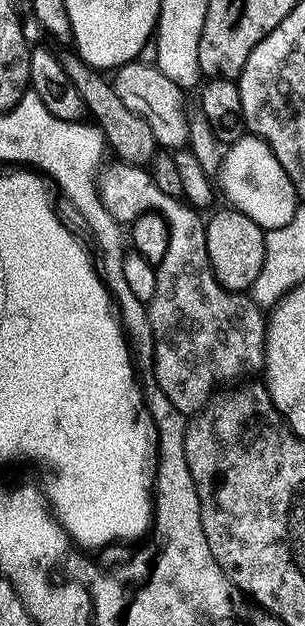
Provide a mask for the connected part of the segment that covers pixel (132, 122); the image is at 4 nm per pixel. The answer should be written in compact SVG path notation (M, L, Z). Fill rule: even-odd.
M63 54L59 56L59 62L65 70L65 74L69 76L69 82L73 82L77 94L81 94L86 115L102 132L106 147L110 151L112 148L119 155L116 157L124 164L150 165L151 159L155 157L157 151L157 141L153 130L149 130L149 124L137 114L133 114L133 110L129 110L129 106L125 106L125 102L121 102L121 98L117 98L114 83L108 77L106 80L103 77L106 75L102 71L92 70L80 56Z

